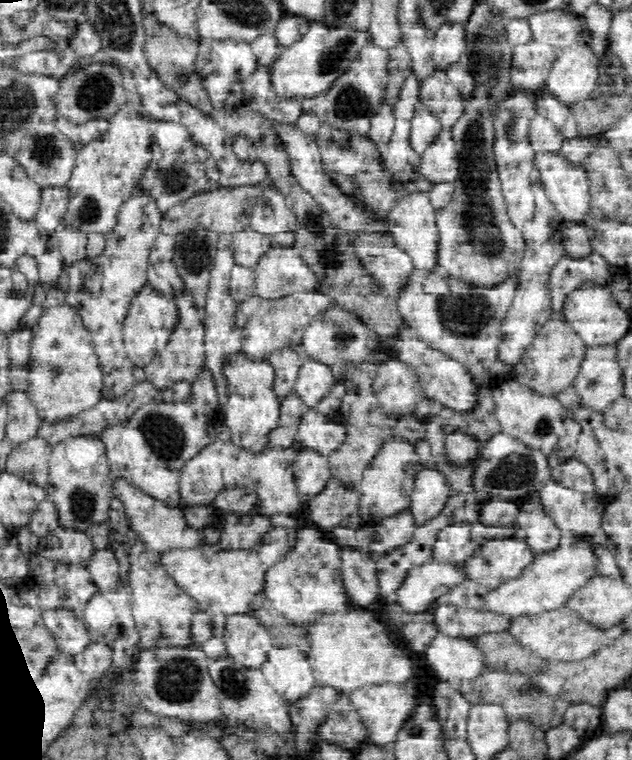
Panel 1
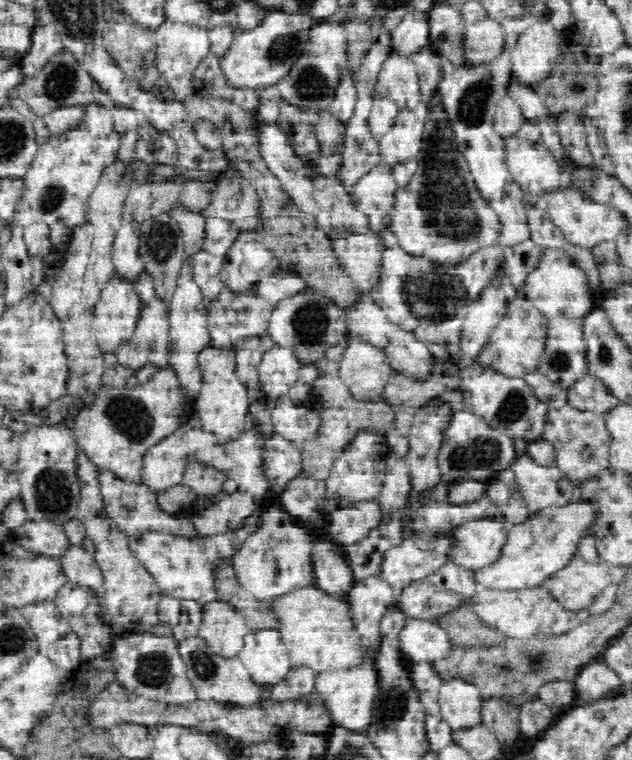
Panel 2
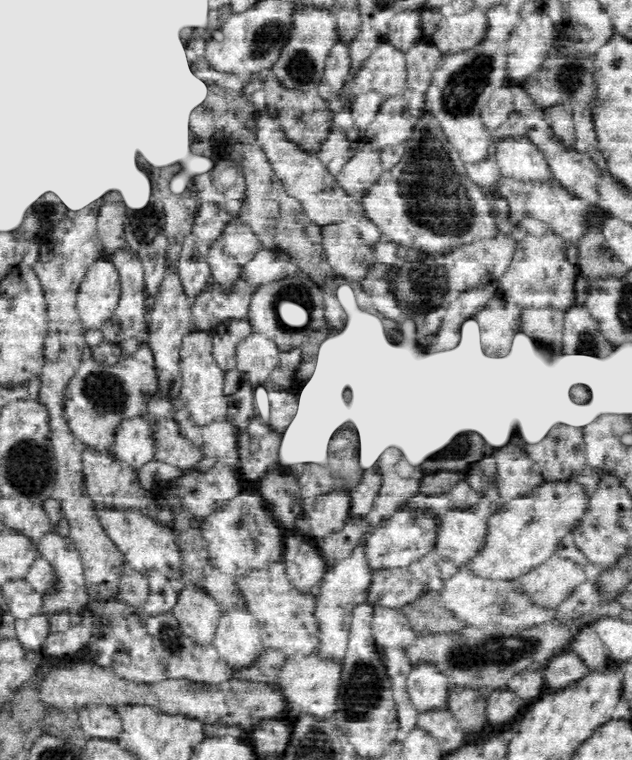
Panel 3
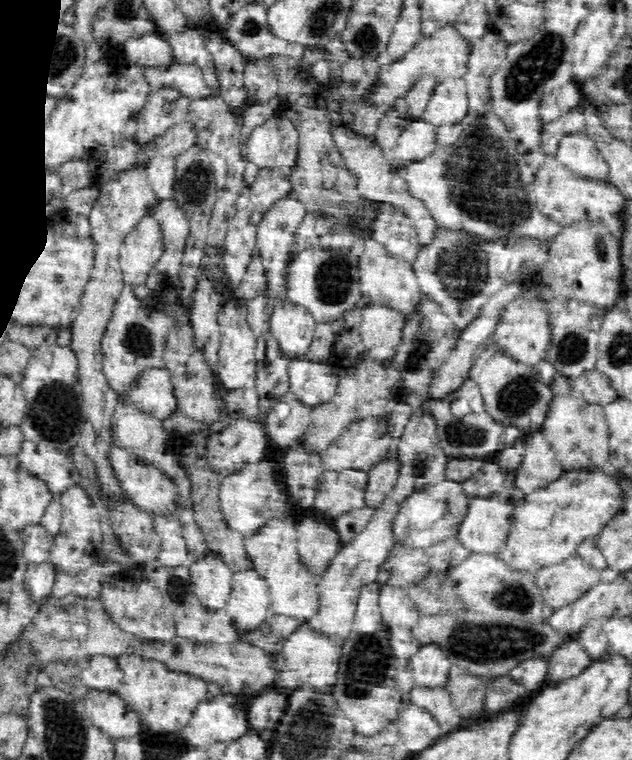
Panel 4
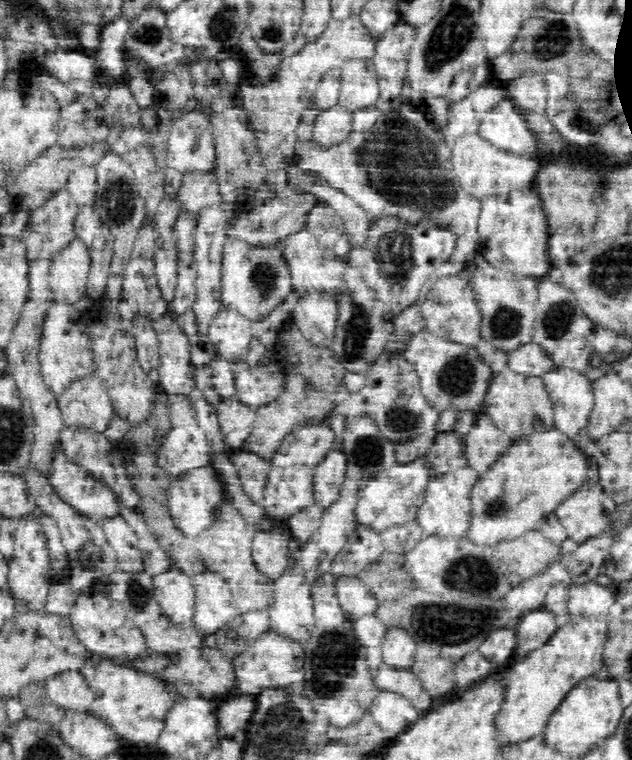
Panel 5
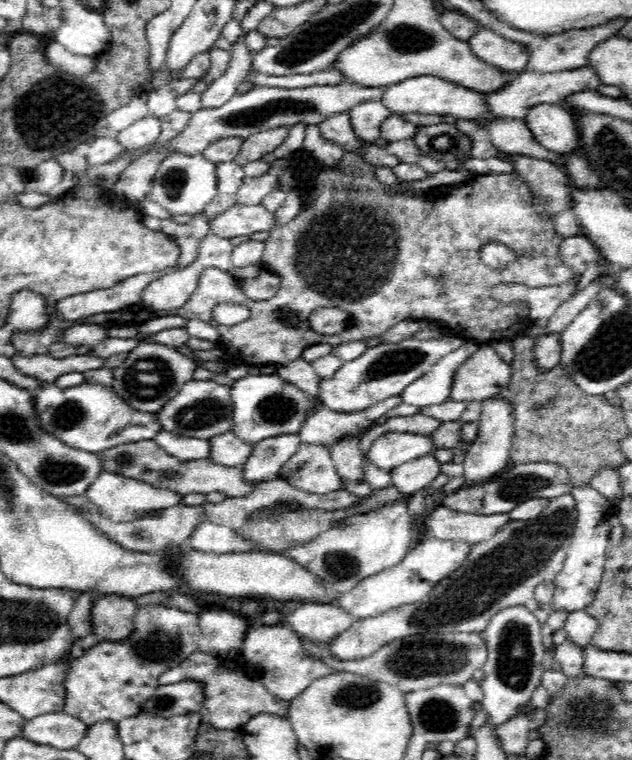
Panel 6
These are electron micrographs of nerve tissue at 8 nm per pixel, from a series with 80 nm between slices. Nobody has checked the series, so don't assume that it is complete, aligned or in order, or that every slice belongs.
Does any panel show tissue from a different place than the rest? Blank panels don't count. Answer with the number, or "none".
6

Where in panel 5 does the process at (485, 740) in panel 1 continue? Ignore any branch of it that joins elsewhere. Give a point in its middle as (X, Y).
(399, 649)

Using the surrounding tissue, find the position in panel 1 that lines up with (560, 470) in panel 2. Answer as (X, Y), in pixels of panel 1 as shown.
(590, 493)

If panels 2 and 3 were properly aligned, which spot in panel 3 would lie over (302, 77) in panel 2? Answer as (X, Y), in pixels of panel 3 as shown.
(293, 60)

